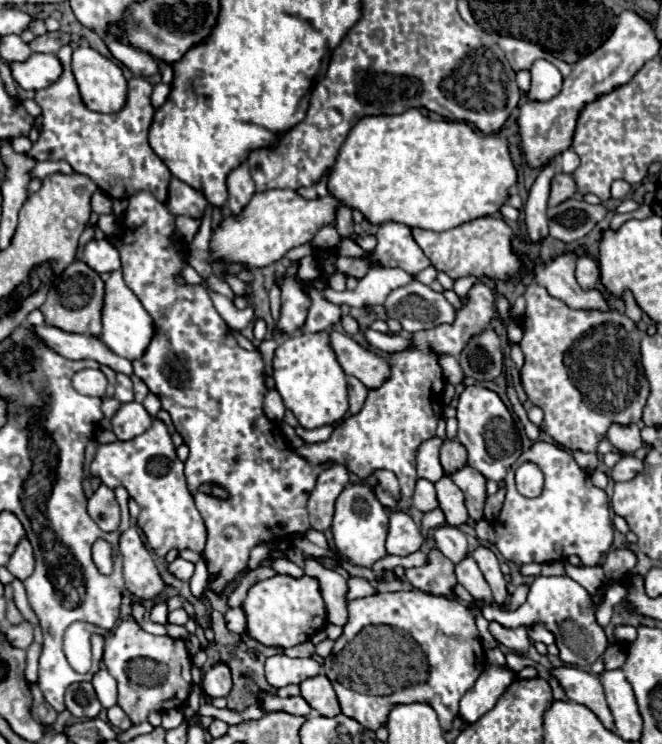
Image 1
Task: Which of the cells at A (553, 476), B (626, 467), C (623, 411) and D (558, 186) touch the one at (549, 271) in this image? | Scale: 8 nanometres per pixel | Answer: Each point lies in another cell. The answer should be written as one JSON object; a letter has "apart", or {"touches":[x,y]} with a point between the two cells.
{"A":"apart","B":"apart","C":{"touches":[566,303]},"D":"apart"}

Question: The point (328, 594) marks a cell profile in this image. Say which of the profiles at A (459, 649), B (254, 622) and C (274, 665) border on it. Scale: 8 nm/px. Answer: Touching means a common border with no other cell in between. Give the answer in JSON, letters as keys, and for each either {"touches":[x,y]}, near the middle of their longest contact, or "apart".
{"A":{"touches":[348,613]},"B":{"touches":[321,595]},"C":"apart"}

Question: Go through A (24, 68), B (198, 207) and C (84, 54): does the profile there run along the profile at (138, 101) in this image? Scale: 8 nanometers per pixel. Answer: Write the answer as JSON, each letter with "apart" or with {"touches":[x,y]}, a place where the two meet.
{"A":{"touches":[58,75]},"B":{"touches":[167,189]},"C":{"touches":[81,98]}}

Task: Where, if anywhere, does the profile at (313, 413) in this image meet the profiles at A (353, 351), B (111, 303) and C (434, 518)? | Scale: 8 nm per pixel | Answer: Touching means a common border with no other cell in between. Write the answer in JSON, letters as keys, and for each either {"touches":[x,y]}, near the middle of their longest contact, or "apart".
{"A":{"touches":[336,355]},"B":"apart","C":"apart"}

